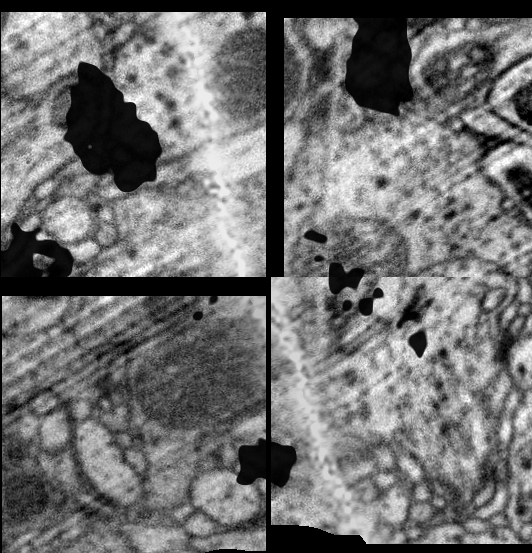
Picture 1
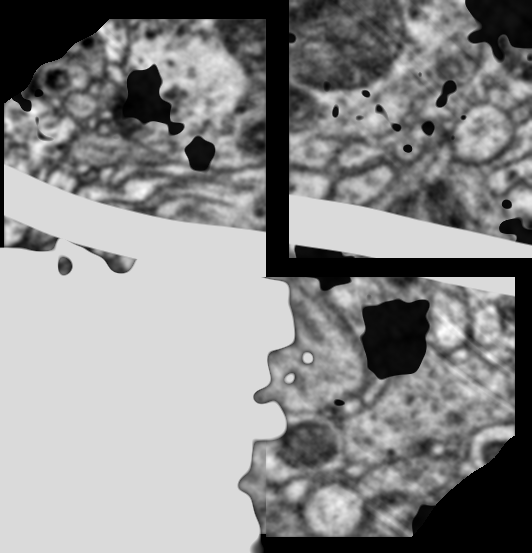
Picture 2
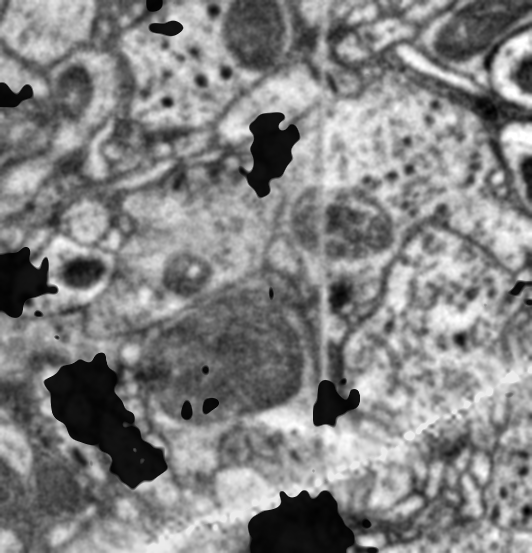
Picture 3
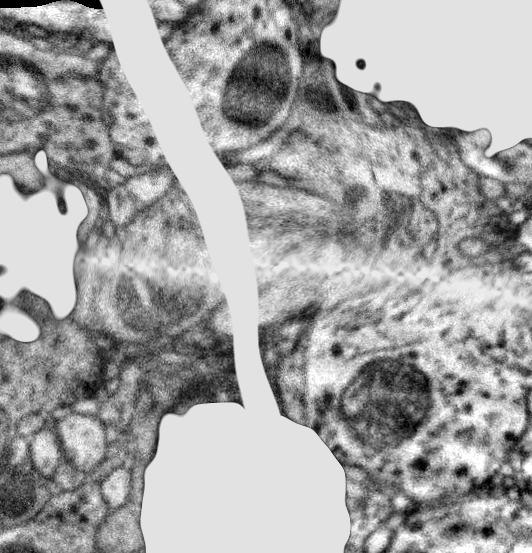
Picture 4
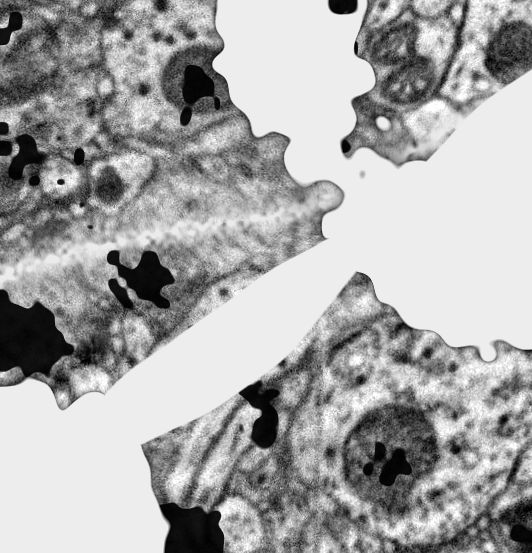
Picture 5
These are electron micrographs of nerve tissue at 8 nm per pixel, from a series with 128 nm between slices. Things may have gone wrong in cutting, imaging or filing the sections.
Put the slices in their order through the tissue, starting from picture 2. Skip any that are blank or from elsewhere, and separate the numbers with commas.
2, 5, 4, 1, 3

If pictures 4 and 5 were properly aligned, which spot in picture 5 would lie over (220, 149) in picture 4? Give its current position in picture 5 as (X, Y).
(172, 130)

